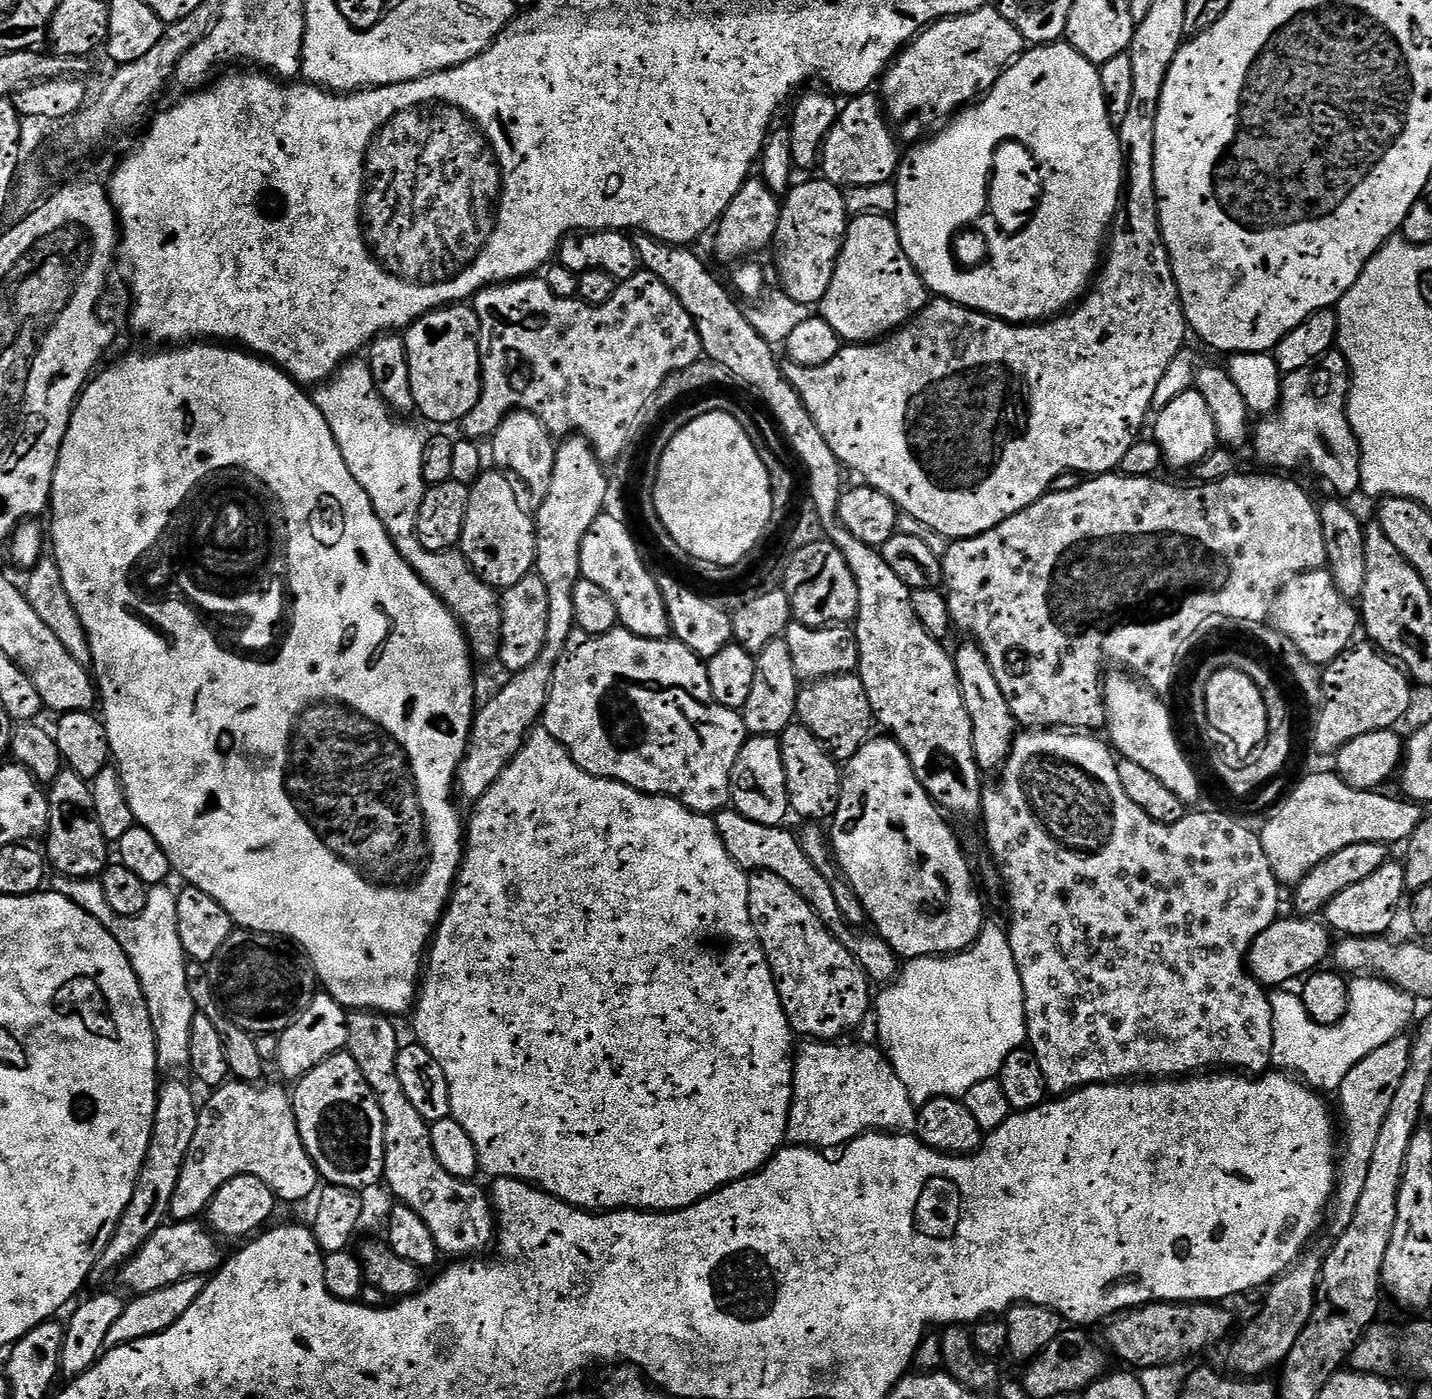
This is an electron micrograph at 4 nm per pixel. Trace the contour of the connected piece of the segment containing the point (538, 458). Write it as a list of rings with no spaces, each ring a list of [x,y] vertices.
[[[512,412],[502,422],[492,437],[492,454],[499,469],[518,476],[528,488],[524,493],[525,507],[530,510],[540,508],[549,494],[550,482],[553,478],[556,442],[551,433],[546,431],[544,424],[532,412]]]

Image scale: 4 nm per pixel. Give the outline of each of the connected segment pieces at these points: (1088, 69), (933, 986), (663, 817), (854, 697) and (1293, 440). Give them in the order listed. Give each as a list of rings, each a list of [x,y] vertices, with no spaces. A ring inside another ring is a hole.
[[[1067,42],[1029,47],[1019,60],[1008,65],[1007,70],[998,78],[995,86],[989,88],[983,98],[977,99],[971,106],[965,107],[955,119],[945,123],[941,128],[944,129],[937,136],[930,137],[925,144],[920,144],[917,148],[910,149],[909,152],[907,149],[903,153],[900,169],[898,169],[894,177],[896,193],[898,194],[898,206],[894,213],[896,229],[900,235],[902,250],[906,250],[910,262],[916,268],[916,273],[924,279],[924,285],[935,293],[937,297],[952,300],[954,303],[962,304],[966,308],[975,308],[978,312],[985,312],[988,316],[995,316],[997,320],[1007,320],[1009,324],[1040,322],[1045,318],[1055,317],[1057,314],[1071,309],[1089,291],[1090,285],[1101,267],[1102,249],[1109,239],[1112,220],[1116,216],[1116,209],[1120,206],[1124,190],[1124,177],[1126,175],[1126,153],[1120,146],[1120,137],[1117,129],[1112,127],[1108,117],[1106,98],[1102,94],[1099,67],[1091,64],[1082,54],[1078,54],[1078,50],[1071,48]],[[1006,139],[1023,141],[1026,146],[1030,146],[1031,151],[1036,153],[1036,156],[1040,156],[1041,165],[1044,168],[1044,181],[1046,182],[1046,191],[1043,193],[1044,207],[1039,209],[1039,217],[1036,225],[1034,225],[1034,230],[1030,230],[1029,233],[1019,235],[1012,240],[986,236],[986,230],[982,230],[978,224],[974,224],[974,217],[977,216],[980,207],[984,205],[985,181],[987,180],[989,167],[994,166],[992,149],[997,142],[1003,142]],[[952,239],[954,239],[954,248],[962,259],[973,260],[976,264],[980,264],[984,260],[986,268],[980,277],[976,277],[976,272],[972,268],[960,268],[955,254],[952,253]],[[968,240],[973,240],[972,248],[968,245]]]
[[[992,922],[985,923],[980,936],[964,952],[954,952],[951,956],[919,956],[916,960],[907,961],[899,969],[896,979],[891,981],[881,992],[884,993],[881,996],[879,993],[874,1000],[876,1032],[880,1035],[878,1044],[884,1055],[888,1057],[888,1061],[894,1066],[898,1078],[902,1078],[906,1090],[910,1090],[912,1100],[917,1106],[930,1102],[933,1096],[962,1098],[966,1094],[966,1090],[970,1090],[970,1086],[975,1086],[983,1080],[999,1077],[1006,1058],[1010,1058],[1010,1054],[1014,1050],[1025,1047],[1028,1038],[1028,1023],[1026,1022],[1026,1010],[1024,1009],[1022,978],[1018,974],[1018,966],[1014,962],[1014,950],[1010,950],[1008,933],[1001,925],[999,928]]]
[[[536,730],[536,731],[533,731],[533,732],[532,732],[532,733],[531,733],[531,735],[529,735],[529,737],[528,737],[528,739],[527,739],[527,740],[525,740],[525,742],[524,742],[524,745],[523,745],[523,746],[522,746],[522,750],[521,750],[521,751],[520,751],[520,753],[518,753],[518,755],[517,755],[517,756],[516,756],[516,757],[514,757],[514,758],[513,758],[513,759],[512,759],[512,761],[511,761],[511,762],[509,762],[509,763],[508,763],[508,768],[507,768],[507,769],[506,769],[506,770],[502,770],[502,774],[501,774],[501,775],[500,775],[500,777],[499,777],[499,778],[498,778],[498,782],[494,782],[494,786],[490,786],[490,790],[486,790],[486,794],[485,794],[485,795],[484,795],[484,796],[483,796],[483,798],[482,798],[482,799],[481,799],[481,800],[477,800],[477,801],[475,801],[475,804],[474,804],[474,808],[476,808],[476,813],[474,813],[474,814],[473,814],[473,816],[472,816],[472,821],[471,821],[471,820],[470,820],[470,819],[469,819],[469,820],[468,820],[468,821],[467,821],[467,824],[466,824],[466,847],[465,847],[465,849],[464,849],[464,863],[463,863],[463,864],[461,864],[461,865],[460,865],[460,875],[459,875],[459,876],[457,876],[457,878],[456,878],[456,886],[455,886],[455,888],[453,888],[453,890],[452,890],[452,898],[451,898],[451,900],[449,900],[449,902],[448,902],[448,907],[447,907],[447,908],[445,908],[445,910],[444,910],[444,916],[443,916],[443,918],[442,918],[442,919],[441,919],[441,920],[440,920],[440,925],[439,925],[439,926],[437,926],[437,927],[436,927],[436,935],[435,935],[435,936],[433,936],[433,937],[432,937],[432,943],[431,943],[431,945],[430,945],[430,947],[429,947],[429,949],[428,949],[428,951],[427,951],[427,953],[426,953],[426,971],[425,971],[425,972],[424,972],[424,973],[423,973],[423,976],[422,976],[422,983],[421,983],[421,985],[420,985],[420,987],[419,987],[419,989],[418,989],[418,995],[417,995],[417,998],[416,998],[416,1003],[415,1003],[415,1005],[414,1005],[414,1011],[413,1011],[413,1012],[412,1012],[412,1013],[411,1013],[411,1016],[412,1016],[412,1015],[413,1015],[413,1016],[412,1016],[412,1028],[413,1028],[413,1030],[414,1030],[414,1031],[416,1031],[416,1036],[415,1036],[415,1039],[416,1039],[416,1040],[417,1040],[417,1041],[418,1041],[418,1042],[419,1042],[419,1043],[420,1043],[420,1044],[421,1044],[421,1046],[422,1046],[422,1047],[424,1047],[424,1048],[425,1048],[425,1049],[426,1049],[426,1050],[430,1050],[430,1054],[434,1054],[434,1058],[438,1058],[438,1066],[442,1066],[442,1070],[446,1070],[446,1082],[447,1082],[447,1083],[448,1083],[448,1085],[449,1085],[449,1086],[450,1086],[450,1110],[451,1110],[451,1111],[452,1111],[452,1115],[451,1115],[451,1119],[453,1119],[453,1120],[456,1120],[456,1121],[457,1121],[457,1122],[458,1122],[458,1126],[462,1126],[462,1130],[466,1130],[466,1134],[470,1134],[470,1142],[474,1142],[474,1146],[475,1146],[475,1147],[476,1147],[476,1149],[477,1149],[477,1150],[478,1150],[478,1162],[479,1162],[479,1163],[480,1163],[480,1172],[481,1172],[481,1173],[483,1173],[483,1175],[485,1175],[485,1174],[486,1174],[486,1175],[488,1175],[488,1176],[492,1176],[492,1177],[491,1177],[491,1178],[514,1178],[514,1179],[515,1179],[515,1180],[524,1180],[524,1181],[526,1181],[526,1183],[527,1183],[527,1184],[534,1184],[534,1185],[536,1185],[536,1187],[537,1187],[537,1188],[540,1188],[540,1189],[541,1189],[541,1190],[542,1190],[542,1191],[543,1191],[543,1192],[549,1192],[549,1193],[550,1193],[550,1194],[551,1194],[551,1195],[552,1195],[552,1196],[553,1196],[553,1197],[554,1197],[554,1198],[558,1198],[558,1199],[559,1199],[559,1200],[564,1200],[564,1201],[566,1201],[566,1202],[567,1202],[567,1203],[568,1203],[568,1204],[572,1204],[572,1205],[573,1205],[573,1206],[574,1206],[574,1207],[575,1207],[575,1208],[582,1208],[582,1209],[585,1209],[585,1210],[619,1210],[619,1209],[621,1209],[621,1208],[638,1208],[638,1209],[641,1209],[641,1210],[647,1210],[647,1211],[650,1211],[650,1212],[676,1212],[676,1211],[678,1211],[678,1210],[679,1210],[679,1209],[680,1209],[680,1208],[685,1208],[685,1207],[686,1207],[686,1206],[690,1206],[690,1205],[691,1205],[691,1204],[693,1204],[693,1203],[694,1203],[694,1202],[698,1202],[698,1201],[699,1201],[699,1200],[701,1200],[701,1199],[702,1199],[702,1198],[706,1198],[706,1197],[707,1197],[707,1196],[708,1196],[708,1195],[709,1195],[709,1194],[711,1194],[711,1193],[712,1193],[712,1192],[716,1192],[716,1191],[718,1191],[718,1190],[719,1190],[719,1189],[720,1189],[720,1188],[724,1188],[724,1187],[725,1187],[725,1186],[727,1186],[727,1185],[728,1185],[728,1184],[733,1184],[733,1183],[734,1183],[734,1181],[736,1181],[736,1180],[741,1180],[741,1179],[742,1179],[742,1178],[746,1178],[746,1177],[747,1177],[747,1176],[753,1176],[753,1174],[755,1174],[755,1172],[759,1172],[759,1171],[760,1171],[760,1169],[761,1169],[761,1168],[763,1168],[763,1167],[764,1167],[764,1165],[765,1165],[765,1164],[767,1164],[767,1163],[768,1163],[768,1161],[769,1161],[769,1160],[771,1160],[771,1159],[772,1159],[772,1157],[773,1157],[773,1156],[775,1156],[775,1155],[776,1155],[776,1153],[777,1153],[777,1152],[779,1152],[779,1151],[780,1151],[780,1149],[781,1149],[781,1147],[782,1147],[782,1145],[783,1145],[783,1144],[784,1144],[784,1143],[785,1143],[785,1140],[786,1140],[786,1137],[787,1137],[787,1135],[788,1135],[788,1119],[789,1119],[789,1118],[790,1118],[790,1106],[791,1106],[791,1105],[792,1105],[792,1083],[793,1083],[793,1082],[794,1082],[794,1066],[795,1066],[795,1065],[796,1065],[796,1062],[795,1062],[795,1059],[794,1059],[794,1043],[793,1043],[793,1044],[792,1044],[792,1040],[793,1040],[793,1041],[794,1041],[794,1033],[793,1033],[793,1030],[792,1030],[792,1028],[791,1028],[791,1026],[790,1026],[790,1025],[788,1025],[788,1019],[787,1019],[787,1018],[786,1018],[786,1014],[785,1014],[785,1013],[784,1013],[784,1011],[783,1011],[783,1010],[782,1010],[782,1002],[781,1002],[781,1001],[780,1001],[780,999],[779,999],[779,998],[778,998],[778,990],[777,990],[777,989],[776,989],[776,983],[775,983],[775,982],[774,982],[774,978],[773,978],[773,977],[772,977],[772,967],[771,967],[771,966],[770,966],[770,965],[768,965],[768,959],[767,959],[767,958],[766,958],[766,954],[765,954],[765,953],[764,953],[764,951],[763,951],[763,950],[762,950],[762,946],[761,946],[761,945],[760,945],[760,943],[759,943],[759,942],[758,942],[758,934],[757,934],[757,933],[756,933],[756,931],[755,931],[755,930],[754,930],[754,926],[753,926],[753,925],[752,925],[752,923],[751,923],[751,922],[750,922],[750,906],[749,906],[749,905],[748,905],[748,878],[749,878],[749,873],[748,873],[748,872],[747,872],[747,871],[745,871],[745,869],[742,869],[742,868],[740,868],[740,867],[739,867],[739,866],[738,866],[738,865],[736,865],[736,863],[735,863],[735,862],[734,862],[734,858],[730,858],[730,854],[729,854],[729,853],[728,853],[728,851],[727,851],[727,850],[726,850],[726,846],[725,846],[725,845],[724,845],[724,843],[723,843],[723,842],[722,842],[722,838],[721,838],[721,837],[720,837],[720,835],[719,835],[719,834],[718,834],[718,830],[717,830],[717,829],[716,829],[716,822],[715,822],[715,819],[713,819],[713,817],[712,817],[712,816],[701,816],[701,815],[700,815],[700,813],[699,813],[699,812],[692,812],[692,811],[691,811],[691,810],[690,810],[690,809],[689,809],[689,808],[687,808],[687,807],[686,807],[686,806],[682,806],[682,805],[681,805],[681,804],[679,804],[679,802],[677,802],[677,801],[676,801],[676,800],[672,800],[672,799],[671,799],[671,798],[669,798],[669,796],[649,796],[649,795],[647,795],[647,794],[645,794],[645,793],[642,793],[642,792],[639,792],[639,791],[638,791],[638,790],[634,790],[634,789],[633,789],[633,788],[631,788],[631,787],[630,787],[630,786],[626,786],[626,785],[625,785],[625,784],[623,784],[623,783],[622,783],[622,782],[618,782],[618,781],[617,781],[617,780],[603,780],[603,778],[601,778],[601,776],[595,776],[595,775],[594,775],[594,774],[590,774],[590,773],[589,773],[589,772],[587,772],[587,771],[586,771],[586,770],[582,770],[582,769],[581,769],[581,768],[580,768],[580,767],[579,767],[579,766],[578,766],[578,765],[576,765],[576,763],[575,763],[575,762],[574,762],[574,758],[573,758],[573,757],[572,757],[572,754],[571,754],[571,752],[569,752],[569,751],[568,751],[568,749],[566,749],[566,748],[564,748],[564,747],[562,747],[562,745],[560,745],[560,744],[559,744],[559,743],[558,743],[558,742],[557,742],[557,740],[556,740],[556,739],[554,739],[554,737],[552,737],[552,736],[551,736],[551,734],[549,734],[549,732],[546,732],[546,731],[543,731],[543,730]]]
[[[856,674],[831,676],[801,687],[796,714],[799,723],[820,739],[820,743],[832,753],[832,759],[837,762],[847,762],[854,758],[854,754],[858,754],[860,747],[868,743],[873,735],[874,717],[870,698],[866,698],[866,686],[862,686]]]
[[[1339,350],[1327,352],[1315,366],[1302,366],[1302,370],[1294,370],[1287,373],[1282,379],[1282,390],[1280,391],[1280,406],[1271,416],[1261,419],[1260,425],[1254,428],[1254,444],[1256,440],[1256,456],[1264,464],[1269,464],[1269,469],[1284,470],[1280,468],[1309,468],[1316,476],[1328,480],[1328,484],[1333,488],[1335,495],[1340,498],[1352,498],[1355,492],[1361,491],[1360,486],[1360,440],[1354,434],[1352,423],[1348,417],[1348,394],[1352,386],[1352,373],[1348,370],[1348,360]]]

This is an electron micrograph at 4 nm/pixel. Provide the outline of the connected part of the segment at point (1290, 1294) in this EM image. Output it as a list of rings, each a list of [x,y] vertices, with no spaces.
[[[1312,1246],[1304,1255],[1285,1270],[1277,1280],[1267,1285],[1268,1297],[1264,1300],[1264,1312],[1260,1312],[1240,1332],[1240,1337],[1228,1352],[1229,1373],[1240,1378],[1260,1378],[1268,1371],[1279,1369],[1285,1358],[1294,1350],[1298,1334],[1310,1322],[1316,1309],[1316,1297],[1320,1286],[1320,1271],[1324,1269],[1325,1249]]]

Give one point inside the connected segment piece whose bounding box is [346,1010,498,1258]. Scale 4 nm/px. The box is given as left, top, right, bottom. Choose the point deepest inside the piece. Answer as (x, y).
(459, 1214)

